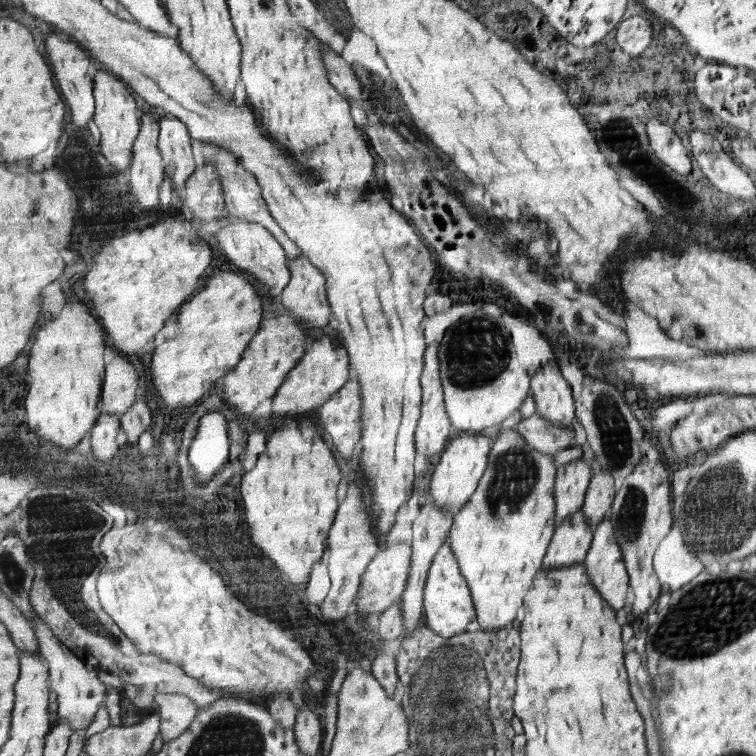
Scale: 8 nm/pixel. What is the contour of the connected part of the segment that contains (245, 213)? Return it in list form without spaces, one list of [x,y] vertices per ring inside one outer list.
[[[203,143],[203,156],[205,162],[211,163],[218,168],[222,176],[223,189],[226,194],[226,210],[229,216],[235,215],[240,219],[245,219],[251,222],[262,223],[277,237],[277,240],[283,245],[289,259],[294,259],[302,254],[302,250],[297,246],[294,240],[290,239],[290,235],[286,230],[276,221],[274,215],[269,212],[270,207],[265,204],[265,197],[262,193],[262,187],[259,185],[258,178],[239,160],[236,154],[230,150],[223,149],[213,143]]]

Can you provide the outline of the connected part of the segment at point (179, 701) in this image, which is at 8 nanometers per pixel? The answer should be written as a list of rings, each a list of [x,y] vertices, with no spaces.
[[[156,694],[156,711],[161,715],[163,742],[179,738],[195,720],[201,708],[184,694]]]

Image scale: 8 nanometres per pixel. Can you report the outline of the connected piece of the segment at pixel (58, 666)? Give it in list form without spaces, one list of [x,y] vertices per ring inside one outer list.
[[[41,617],[35,618],[34,627],[37,639],[40,643],[40,652],[46,659],[50,672],[51,689],[57,693],[59,717],[56,721],[67,721],[74,731],[87,729],[95,720],[95,714],[101,708],[101,702],[108,698],[108,687],[97,678],[97,670],[74,653],[67,645],[60,642],[51,626]]]

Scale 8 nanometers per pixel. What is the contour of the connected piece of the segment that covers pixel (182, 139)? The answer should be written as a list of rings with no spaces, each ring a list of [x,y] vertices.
[[[174,116],[163,117],[161,126],[159,149],[161,149],[166,166],[166,174],[171,176],[175,194],[183,196],[186,184],[191,175],[196,172],[195,154],[191,146],[190,130],[186,124]]]

